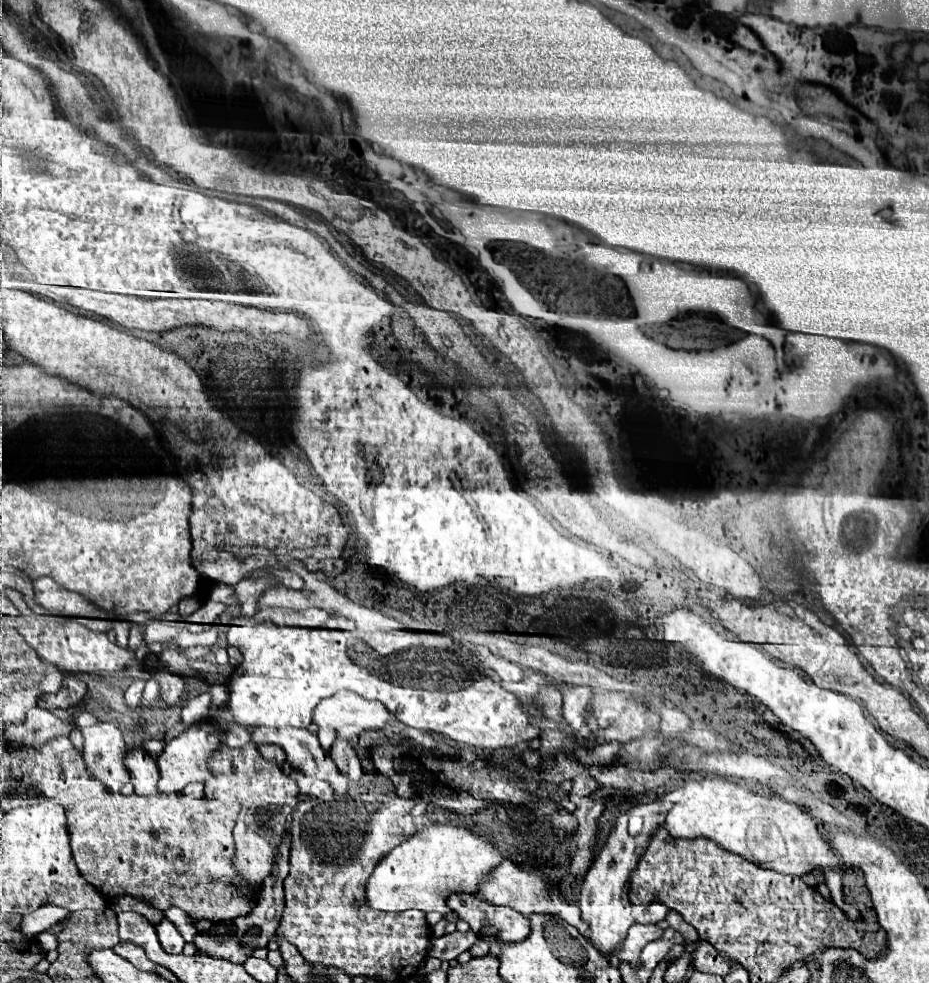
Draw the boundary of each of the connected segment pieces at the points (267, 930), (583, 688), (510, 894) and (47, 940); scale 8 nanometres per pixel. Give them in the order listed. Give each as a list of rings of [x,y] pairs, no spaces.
[[[285,835],[283,843],[279,845],[279,851],[275,855],[275,865],[273,865],[271,875],[267,875],[263,879],[261,897],[255,903],[257,907],[253,907],[253,911],[247,917],[237,917],[233,921],[221,921],[221,923],[195,921],[195,927],[199,929],[199,933],[195,935],[195,945],[197,945],[199,953],[207,953],[207,955],[217,957],[217,959],[229,959],[229,961],[245,963],[245,959],[251,957],[253,949],[267,947],[267,943],[271,941],[273,933],[279,927],[281,913],[283,913],[283,907],[285,907],[283,881],[285,881],[285,877],[289,873],[289,847],[291,847],[291,839],[289,839],[289,835]]]
[[[561,683],[563,689],[563,717],[565,721],[575,729],[575,741],[577,745],[585,747],[585,739],[593,735],[589,731],[589,725],[585,723],[585,711],[591,699],[591,687],[587,685],[567,685]]]
[[[505,859],[491,875],[489,879],[485,879],[481,885],[479,885],[479,893],[477,893],[481,899],[487,899],[489,903],[493,905],[505,905],[505,907],[511,907],[515,911],[519,911],[521,915],[529,917],[533,913],[545,913],[545,915],[555,915],[555,917],[561,917],[563,921],[567,921],[569,925],[577,927],[579,933],[583,937],[587,937],[587,923],[581,921],[581,911],[577,907],[577,903],[567,903],[565,897],[559,893],[559,889],[549,889],[547,883],[537,877],[533,871],[525,871],[525,869],[519,869],[515,867],[509,859]]]
[[[43,932],[40,933],[36,937],[37,941],[39,941],[39,945],[45,949],[45,951],[55,950],[58,946],[58,940],[57,938],[51,934],[50,932]]]

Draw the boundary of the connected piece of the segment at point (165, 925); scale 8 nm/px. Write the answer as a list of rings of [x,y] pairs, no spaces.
[[[163,919],[155,929],[157,929],[159,941],[161,941],[161,947],[165,949],[165,953],[181,953],[183,951],[185,941],[169,919]]]

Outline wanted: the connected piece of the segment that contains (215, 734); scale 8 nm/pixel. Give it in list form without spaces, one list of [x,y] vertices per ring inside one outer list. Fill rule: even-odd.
[[[205,719],[197,725],[187,727],[179,737],[167,741],[165,751],[157,759],[159,775],[161,775],[157,781],[157,789],[163,793],[177,793],[189,783],[207,781],[211,777],[211,771],[207,767],[207,759],[209,759],[211,751],[219,749],[219,745],[221,745],[221,731],[223,731],[223,727],[219,723]]]

